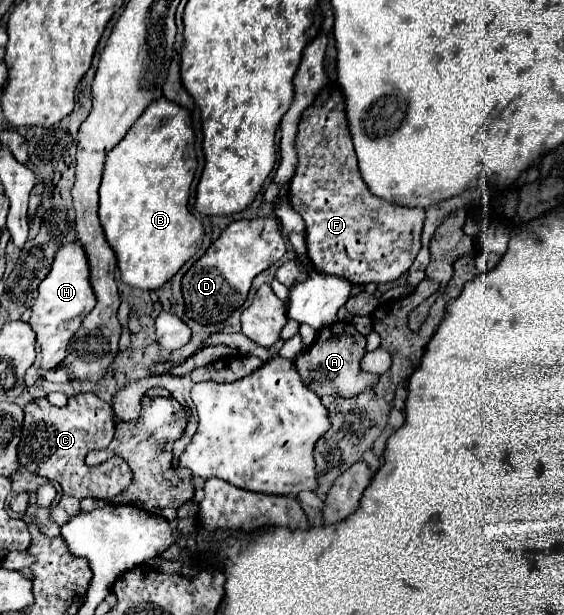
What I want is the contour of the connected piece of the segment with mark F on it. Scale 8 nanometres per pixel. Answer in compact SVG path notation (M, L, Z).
M329 83L321 91L321 95L317 95L313 105L309 105L301 115L295 147L299 163L289 185L289 203L305 221L305 241L315 271L345 277L355 285L387 283L401 277L411 267L417 251L421 249L421 227L425 211L389 205L379 197L373 197L373 193L369 193L357 169L357 157L345 119L343 93L335 83Z

